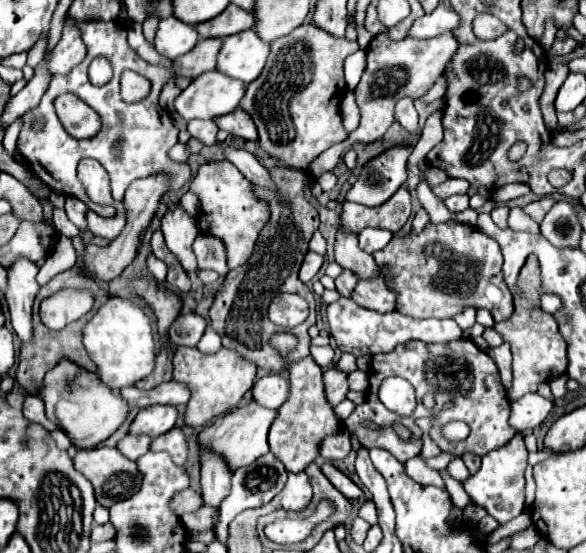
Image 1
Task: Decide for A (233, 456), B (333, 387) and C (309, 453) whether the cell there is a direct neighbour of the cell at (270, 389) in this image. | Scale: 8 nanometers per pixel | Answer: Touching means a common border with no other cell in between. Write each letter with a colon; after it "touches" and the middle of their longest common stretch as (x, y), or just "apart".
A: touches (263, 406)
B: apart
C: touches (287, 395)

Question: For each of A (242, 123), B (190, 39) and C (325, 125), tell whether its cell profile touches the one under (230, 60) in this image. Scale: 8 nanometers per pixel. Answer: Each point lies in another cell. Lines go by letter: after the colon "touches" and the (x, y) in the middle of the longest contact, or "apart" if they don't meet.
A: apart
B: apart
C: touches (263, 67)

